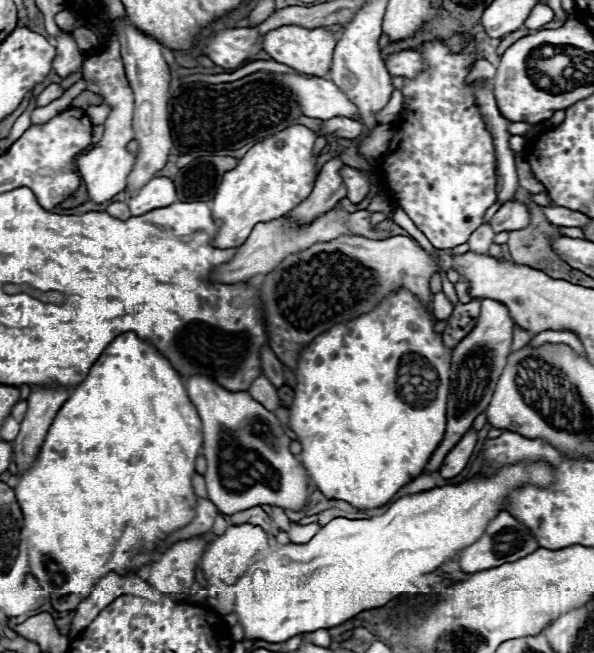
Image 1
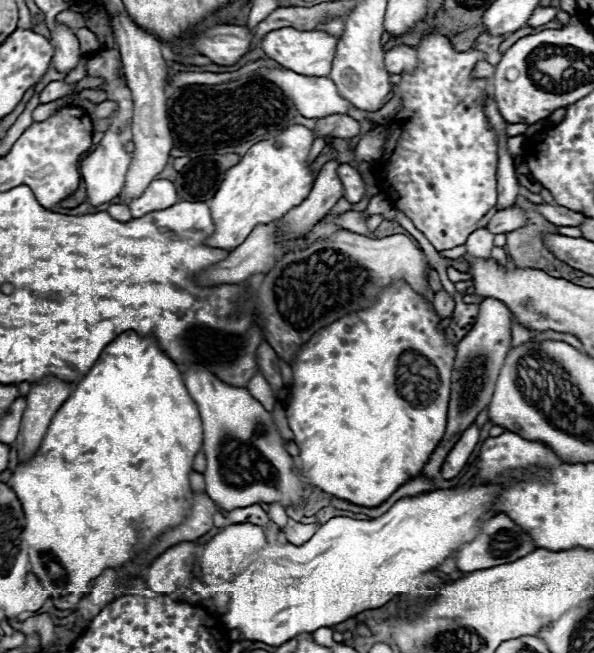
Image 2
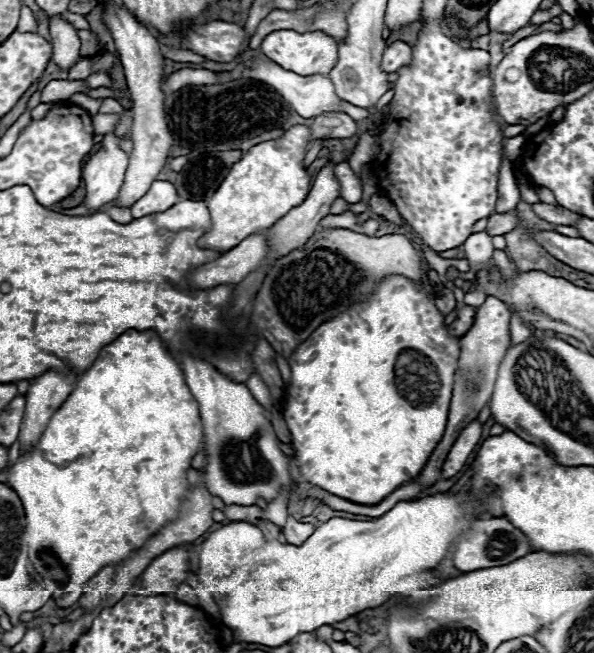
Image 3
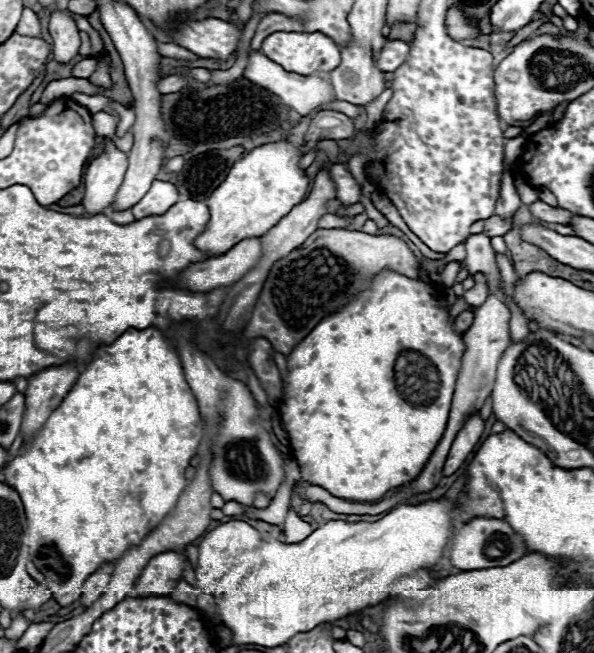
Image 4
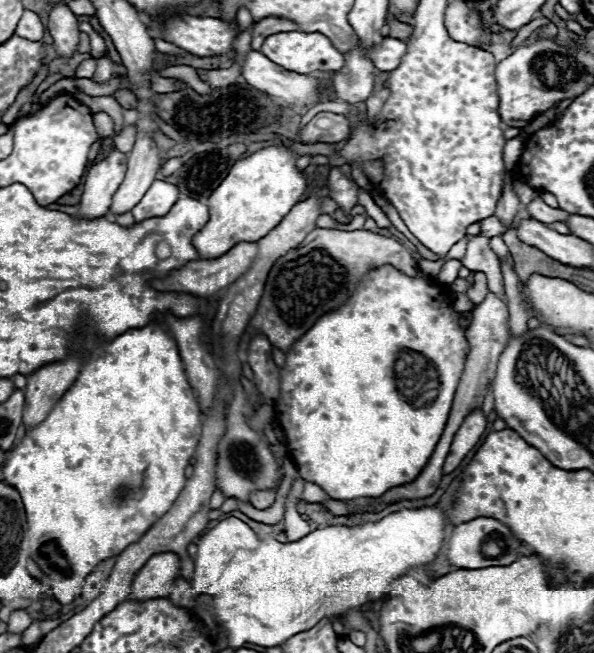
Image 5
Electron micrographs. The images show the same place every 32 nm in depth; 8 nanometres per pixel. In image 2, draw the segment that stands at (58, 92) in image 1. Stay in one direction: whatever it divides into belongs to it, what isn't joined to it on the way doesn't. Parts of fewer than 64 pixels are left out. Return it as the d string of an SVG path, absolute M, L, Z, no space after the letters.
M60 80L60 82L50 82L50 84L40 92L40 102L42 102L42 104L48 104L48 102L54 102L54 100L66 98L66 96L72 94L74 90L76 90L76 82L74 82L74 84L66 84L64 80Z

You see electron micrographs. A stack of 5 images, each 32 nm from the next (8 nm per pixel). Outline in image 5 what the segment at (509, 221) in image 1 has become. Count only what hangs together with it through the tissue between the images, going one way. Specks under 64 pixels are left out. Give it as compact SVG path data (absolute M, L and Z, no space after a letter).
M490 216L490 218L486 218L486 220L480 222L480 234L486 236L486 238L500 236L500 234L504 234L504 230L506 228L500 224L500 220L496 216Z

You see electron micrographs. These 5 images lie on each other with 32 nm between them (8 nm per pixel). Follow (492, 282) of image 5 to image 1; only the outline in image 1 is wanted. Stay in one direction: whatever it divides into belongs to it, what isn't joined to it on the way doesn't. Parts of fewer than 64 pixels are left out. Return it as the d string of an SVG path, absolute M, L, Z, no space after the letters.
M484 224L484 226L480 226L478 230L474 230L472 232L472 236L470 236L470 240L468 240L468 246L470 246L470 252L478 252L478 254L488 254L488 250L490 250L490 244L492 244L492 240L494 240L494 232L492 232L492 228L490 228L490 224Z

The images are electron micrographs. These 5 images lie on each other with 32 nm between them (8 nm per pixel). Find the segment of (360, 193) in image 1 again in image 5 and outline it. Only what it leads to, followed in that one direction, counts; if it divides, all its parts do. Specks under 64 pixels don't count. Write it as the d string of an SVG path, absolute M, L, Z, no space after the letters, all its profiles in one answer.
M332 168L328 174L328 190L330 198L336 202L336 206L342 210L344 216L350 216L352 208L356 206L356 184L342 176L340 168Z

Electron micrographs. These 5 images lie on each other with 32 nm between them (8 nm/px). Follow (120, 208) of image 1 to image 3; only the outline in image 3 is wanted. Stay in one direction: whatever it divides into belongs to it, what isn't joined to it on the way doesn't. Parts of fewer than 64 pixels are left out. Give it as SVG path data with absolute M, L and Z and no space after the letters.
M116 206L108 208L108 216L110 216L112 220L118 220L120 224L128 224L130 220L134 220L128 208L116 208Z

